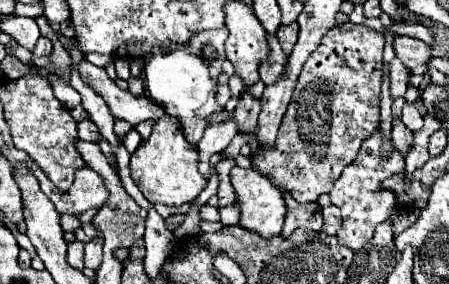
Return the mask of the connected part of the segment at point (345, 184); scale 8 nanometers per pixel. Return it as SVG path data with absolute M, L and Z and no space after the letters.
M377 128L373 132L373 136L361 144L361 150L359 150L355 162L351 162L343 170L341 178L335 182L333 190L329 192L331 202L337 208L341 208L341 216L343 216L343 224L337 230L337 240L341 246L347 246L353 252L361 250L373 238L375 226L379 222L389 220L395 210L395 194L381 186L383 180L387 176L397 176L397 174L405 172L403 154L397 148L391 148L391 156L383 156L381 144L383 144L383 132L381 132L381 128Z

